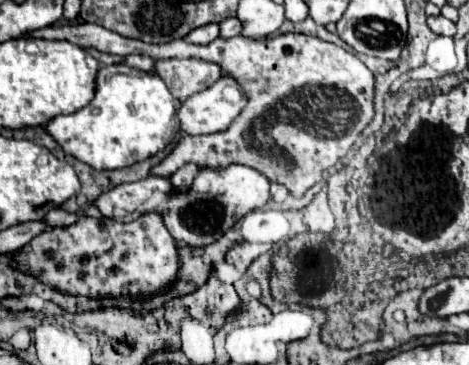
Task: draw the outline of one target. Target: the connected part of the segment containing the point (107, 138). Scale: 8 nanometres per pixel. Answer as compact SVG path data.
M111 64L99 68L91 104L73 114L55 116L47 122L45 130L65 154L75 156L95 170L117 170L141 162L173 142L179 132L179 108L181 102L171 96L165 82L155 72Z

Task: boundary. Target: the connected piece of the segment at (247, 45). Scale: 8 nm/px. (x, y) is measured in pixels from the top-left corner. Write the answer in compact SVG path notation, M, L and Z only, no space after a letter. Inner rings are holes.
M65 24L65 26L49 26L31 32L35 38L49 38L49 40L67 40L81 48L95 48L99 52L107 54L143 54L153 60L161 58L199 58L205 62L215 62L221 66L223 76L231 76L237 80L237 84L247 94L247 104L241 110L241 116L237 116L231 126L225 132L215 132L207 136L181 136L177 146L171 150L171 154L161 160L157 166L151 168L151 174L161 178L171 178L181 166L195 164L197 168L211 168L221 170L231 164L245 164L249 168L259 170L267 176L269 182L283 184L295 198L301 198L311 186L315 186L327 168L337 164L349 148L355 144L357 136L365 130L365 126L373 120L375 108L373 108L373 96L375 96L375 76L373 72L351 52L335 46L333 42L319 40L317 36L307 34L279 34L269 36L263 40L251 40L245 36L237 38L217 38L211 44L199 46L189 44L185 40L173 40L165 44L147 44L143 40L125 38L117 32L111 32L99 24Z

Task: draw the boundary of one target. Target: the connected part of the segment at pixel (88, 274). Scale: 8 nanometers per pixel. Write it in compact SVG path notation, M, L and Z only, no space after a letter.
M145 214L129 224L111 218L81 216L67 228L51 228L37 234L27 248L21 248L11 256L11 266L69 296L87 296L93 300L149 300L177 282L181 262L177 242L169 234L163 216Z

